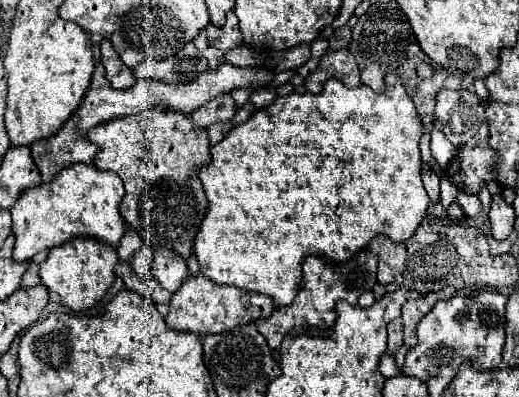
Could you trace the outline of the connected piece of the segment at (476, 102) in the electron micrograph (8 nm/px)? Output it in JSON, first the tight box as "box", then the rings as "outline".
{"box":[433,89,485,147],"outline":[[[467,89],[441,91],[437,95],[433,125],[435,129],[443,131],[455,147],[461,147],[483,125],[485,121],[483,111],[485,111],[483,101]]]}

